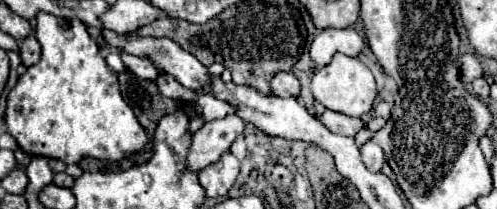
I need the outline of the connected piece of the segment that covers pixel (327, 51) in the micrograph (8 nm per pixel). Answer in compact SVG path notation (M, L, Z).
M327 28L311 44L311 58L319 66L327 66L329 60L339 52L345 56L359 56L365 42L353 28Z

